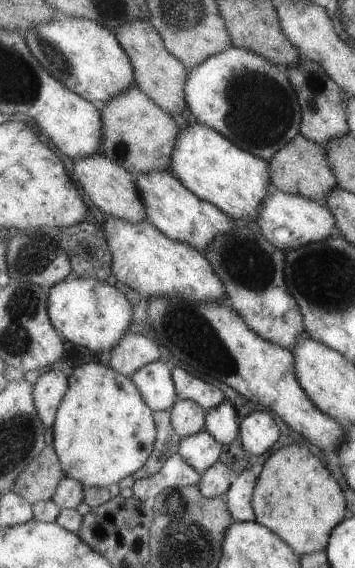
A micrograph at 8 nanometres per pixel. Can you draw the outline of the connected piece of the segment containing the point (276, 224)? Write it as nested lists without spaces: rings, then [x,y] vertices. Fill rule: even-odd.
[[[270,186],[269,194],[261,205],[258,218],[258,230],[283,251],[294,250],[313,242],[325,241],[339,234],[337,218],[331,208],[321,202],[300,196],[291,195],[279,188]]]

